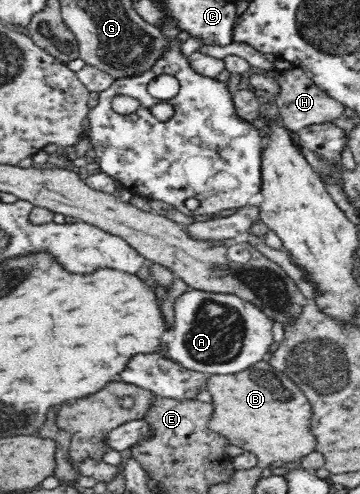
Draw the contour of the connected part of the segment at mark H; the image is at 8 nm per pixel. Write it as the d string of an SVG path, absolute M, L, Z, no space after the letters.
M293 67L285 70L275 70L273 75L279 86L275 94L275 103L280 112L283 125L296 134L297 130L309 124L322 124L332 122L343 114L344 106L341 102L328 96L313 80L306 76L306 73L299 68Z

